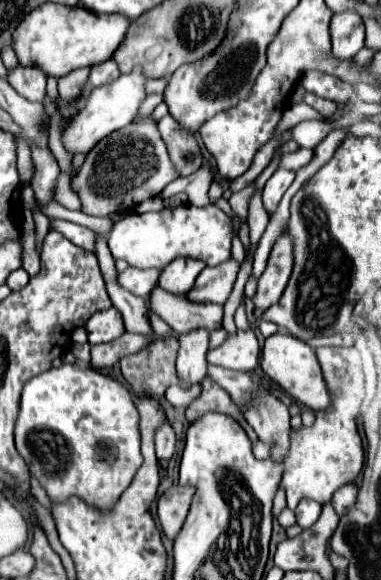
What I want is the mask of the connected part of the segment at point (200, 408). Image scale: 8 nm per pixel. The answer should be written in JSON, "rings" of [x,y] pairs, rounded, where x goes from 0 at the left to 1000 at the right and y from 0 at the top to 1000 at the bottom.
{"rings":[[[551,655],[530,659],[530,679],[493,700],[488,721],[493,721],[493,728],[509,728],[514,721],[525,721],[541,710],[583,710],[619,724],[640,721],[635,710],[625,707],[625,700],[598,683],[598,676],[588,676],[588,669],[577,669],[567,659],[551,659]]]}

